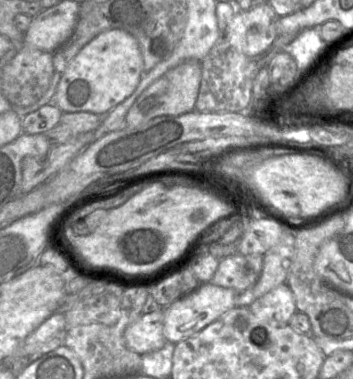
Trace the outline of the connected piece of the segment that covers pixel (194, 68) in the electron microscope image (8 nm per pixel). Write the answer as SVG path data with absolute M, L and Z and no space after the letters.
M186 60L154 81L136 99L126 116L126 127L135 128L163 115L180 115L195 108L201 84L200 60Z

